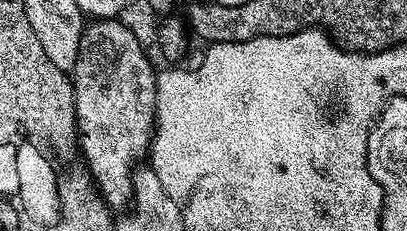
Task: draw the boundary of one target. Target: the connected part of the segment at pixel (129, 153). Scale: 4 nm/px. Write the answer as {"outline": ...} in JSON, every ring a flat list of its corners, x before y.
{"outline":[[100,18,91,21,83,29,80,40,80,56,72,71,74,83,74,110,78,114,76,127,80,139,80,150,86,157,85,165,94,179,94,184,111,211,118,212,121,206,130,202,134,194,134,165,147,157,150,140,154,137,154,109,156,108,156,88,158,74,142,47,142,42,122,23,115,18]]}

